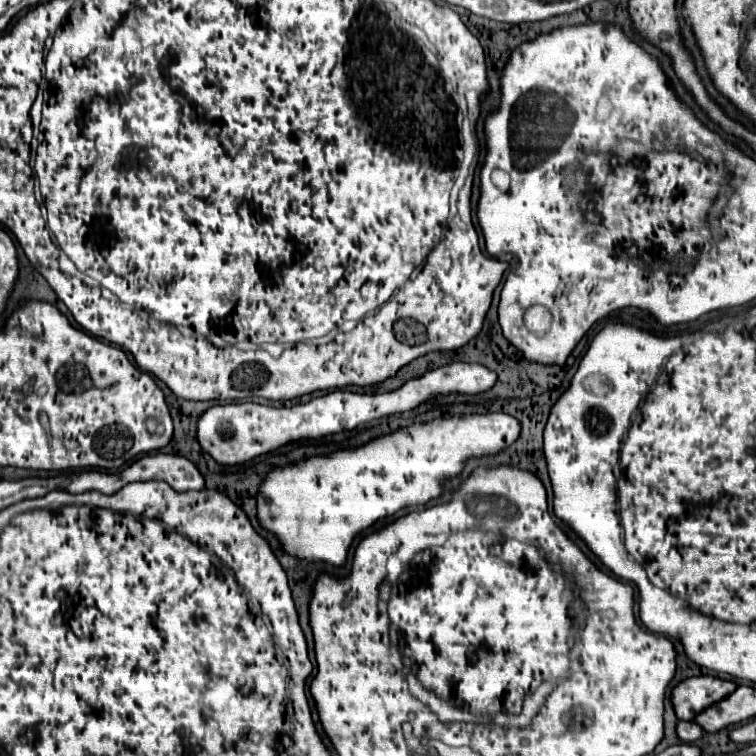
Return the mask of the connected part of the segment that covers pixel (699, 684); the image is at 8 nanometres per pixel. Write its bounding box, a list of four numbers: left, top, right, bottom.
[670,676,736,720]

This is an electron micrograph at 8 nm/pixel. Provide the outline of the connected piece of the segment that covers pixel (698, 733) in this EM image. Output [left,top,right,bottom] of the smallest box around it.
[676,722,702,744]

